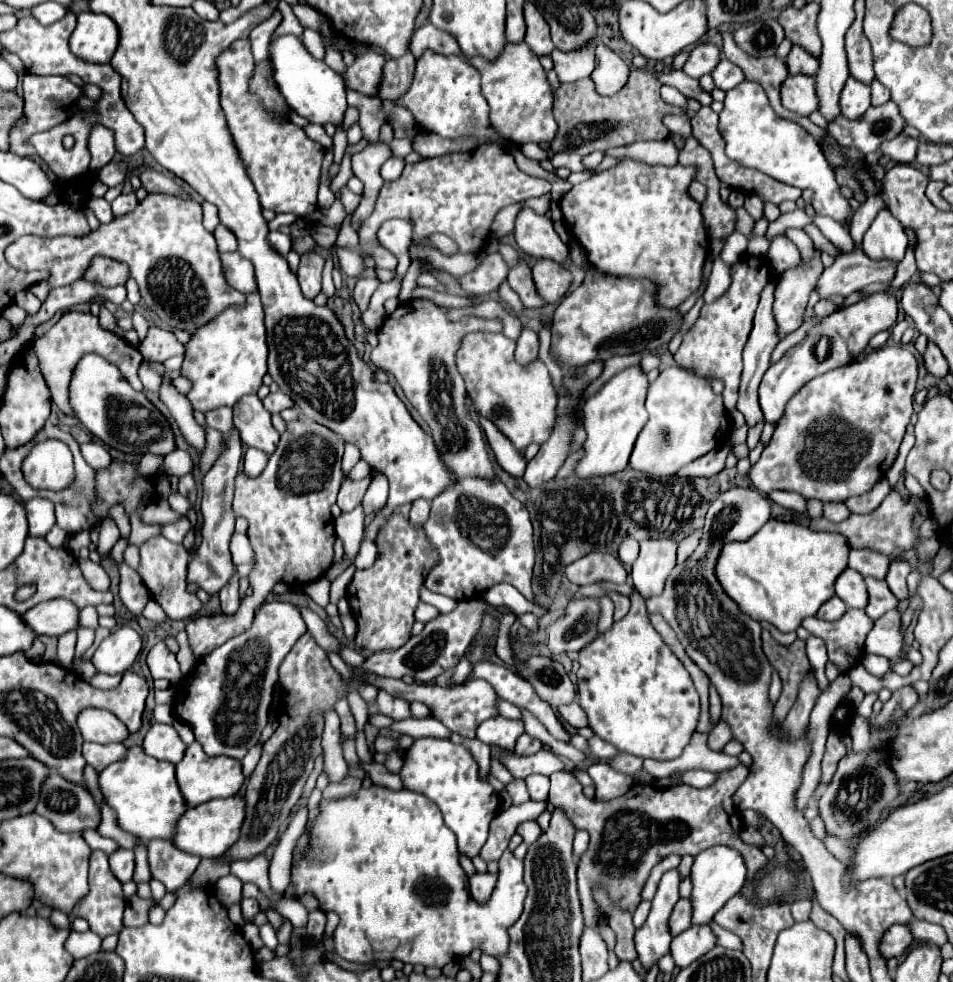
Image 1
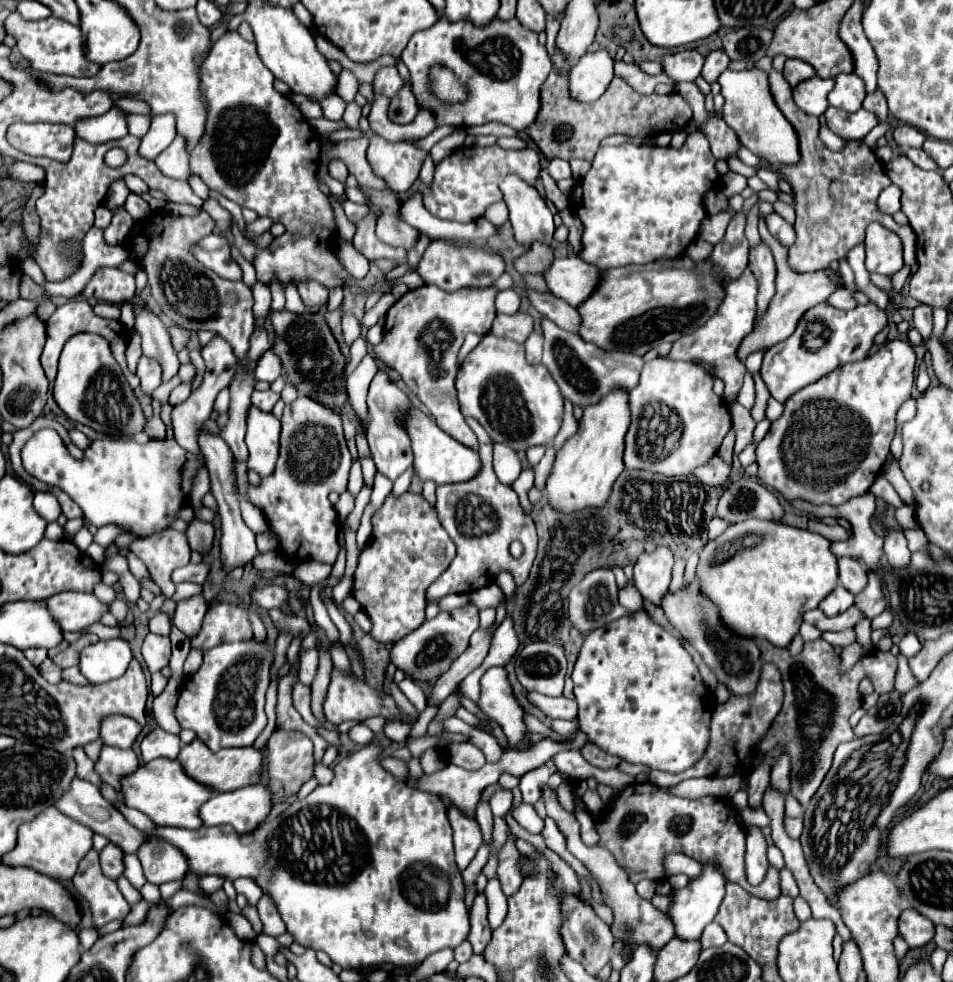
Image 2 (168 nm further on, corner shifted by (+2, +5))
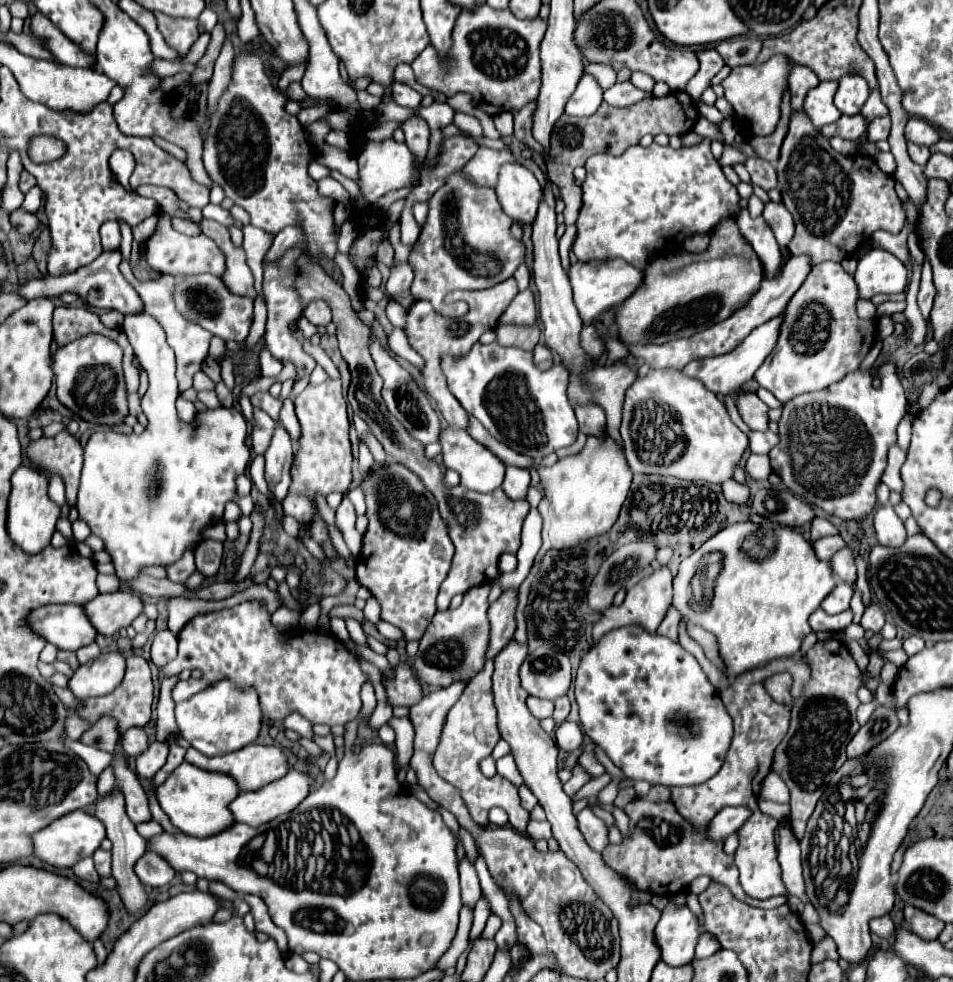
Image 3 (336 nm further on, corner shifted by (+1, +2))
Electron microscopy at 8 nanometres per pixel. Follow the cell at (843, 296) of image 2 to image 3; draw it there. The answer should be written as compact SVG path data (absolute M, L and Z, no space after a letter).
M858 300L858 316L866 318L866 320L876 320L876 306L872 302L862 302Z

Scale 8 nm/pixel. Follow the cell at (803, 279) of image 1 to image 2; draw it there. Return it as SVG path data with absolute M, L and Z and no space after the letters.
M765 57L755 63L757 69L765 71L769 75L769 87L773 93L773 99L777 107L783 111L783 115L789 119L789 123L797 129L799 135L799 147L801 147L801 165L797 167L779 167L783 177L789 181L789 185L795 191L795 233L797 241L789 249L787 263L797 273L827 269L831 261L837 261L845 257L855 245L863 243L865 227L871 221L881 223L883 227L895 231L905 249L905 265L915 263L915 233L911 229L901 229L893 221L891 215L877 211L877 197L879 193L891 185L889 177L885 175L883 163L877 161L875 153L863 143L863 141L847 141L847 145L841 151L831 151L821 139L819 139L819 119L813 115L807 115L801 111L791 97L791 85L785 81L783 73L775 71L771 65L771 59Z

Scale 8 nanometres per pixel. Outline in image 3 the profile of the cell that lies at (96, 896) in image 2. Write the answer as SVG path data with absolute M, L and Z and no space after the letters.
M84 858L82 862L78 862L78 866L74 866L72 868L74 870L74 874L78 876L78 878L82 878L82 880L90 880L90 882L98 882L98 874L96 874L96 870L94 870L94 862L92 862L92 858Z

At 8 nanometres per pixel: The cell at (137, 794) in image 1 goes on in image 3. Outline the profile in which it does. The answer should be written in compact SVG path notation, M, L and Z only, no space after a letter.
M182 762L168 776L168 780L156 788L155 793L160 808L166 812L170 822L182 832L192 834L196 838L208 838L210 834L218 834L236 822L232 812L228 810L228 804L240 794L240 788L236 780L230 778L228 774L208 772L208 770L196 768L194 764Z

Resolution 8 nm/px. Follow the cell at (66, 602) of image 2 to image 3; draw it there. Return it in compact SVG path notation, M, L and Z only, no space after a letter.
M118 590L112 594L100 594L98 598L90 600L86 612L90 614L90 622L98 626L98 634L112 636L120 628L128 628L136 616L142 614L144 602L138 594Z

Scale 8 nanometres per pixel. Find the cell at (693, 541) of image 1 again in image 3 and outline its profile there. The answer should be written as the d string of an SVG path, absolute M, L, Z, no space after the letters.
M670 608L668 612L666 612L666 618L662 620L662 624L658 626L658 634L660 636L666 636L666 638L670 638L670 640L678 640L678 622L680 622L680 614L674 610L674 608Z

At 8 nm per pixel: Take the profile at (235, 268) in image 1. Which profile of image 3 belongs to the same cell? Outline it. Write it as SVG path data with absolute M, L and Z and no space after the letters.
M158 214L158 226L156 232L146 240L146 260L148 264L164 274L172 274L172 276L192 276L192 274L214 274L214 276L222 276L224 270L224 258L222 252L218 250L218 246L206 238L204 234L198 236L186 236L180 234L178 230L174 230L170 218L166 214Z

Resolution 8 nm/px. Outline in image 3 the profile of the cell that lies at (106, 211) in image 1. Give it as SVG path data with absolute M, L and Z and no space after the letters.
M104 222L102 230L100 230L100 236L102 236L102 246L104 246L106 252L108 250L120 250L122 234L120 234L118 222Z

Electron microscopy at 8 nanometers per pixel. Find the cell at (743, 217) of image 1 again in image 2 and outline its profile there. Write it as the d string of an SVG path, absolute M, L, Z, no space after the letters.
M759 217L759 233L763 243L771 249L775 263L777 263L777 293L773 297L773 303L769 305L769 311L755 323L753 331L743 339L741 347L739 347L739 359L745 361L745 357L757 349L765 349L765 347L773 347L779 341L785 341L793 329L797 327L797 323L801 321L801 317L815 305L827 301L827 297L837 291L841 285L837 281L837 273L831 269L823 269L823 271L813 271L813 273L795 273L789 269L789 265L785 263L787 257L787 249L779 247L779 243L775 241L773 235L769 235L765 219Z

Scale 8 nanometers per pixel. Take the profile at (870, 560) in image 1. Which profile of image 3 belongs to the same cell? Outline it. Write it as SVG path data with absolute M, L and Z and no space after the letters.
M826 536L826 538L814 540L812 546L814 546L814 554L816 554L816 558L828 562L828 560L834 556L836 550L840 550L840 548L846 546L846 542L844 542L840 536Z

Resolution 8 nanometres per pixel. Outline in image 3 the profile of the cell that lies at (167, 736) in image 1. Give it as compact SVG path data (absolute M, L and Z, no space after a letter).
M152 742L150 748L136 758L138 776L152 780L156 776L156 772L166 764L166 758L168 758L168 744Z

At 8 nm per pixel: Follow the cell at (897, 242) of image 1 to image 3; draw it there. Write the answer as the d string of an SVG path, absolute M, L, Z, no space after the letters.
M876 248L868 250L868 254L860 258L858 270L854 274L854 280L856 280L856 286L858 286L858 298L870 300L874 294L898 294L898 292L904 292L904 288L908 284L906 276L908 276L908 270L896 256L892 256L886 250L876 250Z

